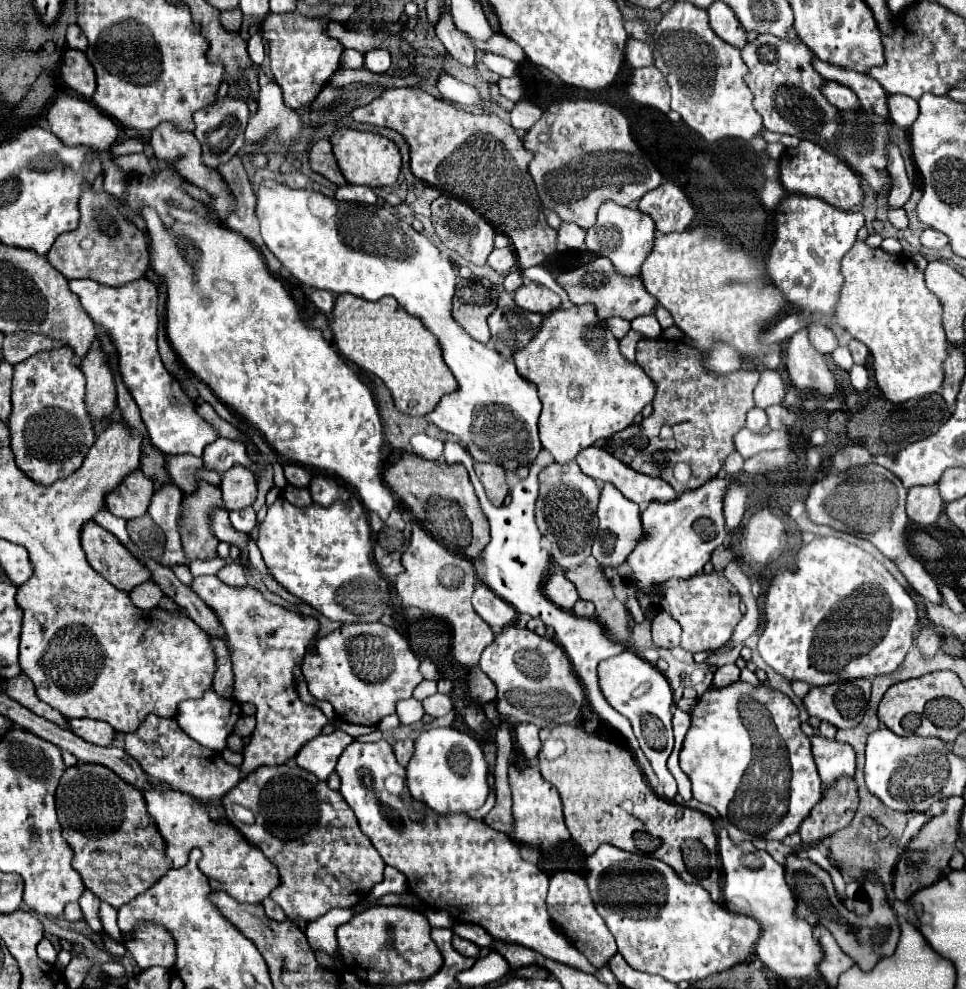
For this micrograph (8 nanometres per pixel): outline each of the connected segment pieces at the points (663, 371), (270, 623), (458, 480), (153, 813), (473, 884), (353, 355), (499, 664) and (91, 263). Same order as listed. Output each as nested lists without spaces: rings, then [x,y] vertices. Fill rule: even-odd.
[[[642,339],[636,345],[636,361],[656,381],[658,393],[654,397],[654,413],[640,425],[616,433],[606,445],[608,451],[640,473],[662,477],[676,493],[704,485],[708,479],[718,475],[722,461],[726,461],[730,453],[736,453],[734,435],[744,427],[746,413],[756,407],[752,393],[760,373],[746,369],[722,377],[706,373],[702,361],[698,361],[698,351],[690,349],[684,341]],[[664,425],[670,425],[674,433],[670,439],[660,439],[660,429]],[[680,461],[686,461],[692,467],[694,475],[688,483],[678,483],[672,475],[674,465]]]
[[[214,575],[194,577],[190,587],[216,613],[224,627],[226,641],[232,649],[234,699],[238,703],[256,705],[258,725],[244,749],[242,775],[248,775],[262,765],[286,763],[304,743],[320,735],[322,727],[328,723],[318,707],[308,705],[298,697],[294,679],[294,667],[302,665],[304,655],[310,649],[314,651],[320,623],[314,617],[266,601],[262,593],[252,587],[230,587]]]
[[[404,453],[392,467],[388,467],[384,471],[384,481],[402,499],[402,503],[414,513],[414,517],[418,521],[422,521],[422,523],[428,521],[426,519],[426,501],[430,497],[436,495],[436,497],[442,497],[442,499],[458,501],[458,505],[464,509],[466,519],[472,525],[472,541],[470,541],[470,545],[464,547],[464,555],[474,559],[486,547],[486,543],[488,543],[486,517],[482,515],[482,509],[478,505],[476,493],[472,489],[472,483],[468,479],[468,473],[466,473],[464,465],[460,465],[460,463],[448,465],[448,463],[440,463],[440,461],[428,461],[428,459],[424,459],[424,457],[416,455],[416,453]]]
[[[154,783],[152,789],[142,793],[146,799],[148,815],[166,843],[166,857],[172,861],[172,867],[184,867],[186,855],[192,849],[200,849],[202,859],[198,861],[198,865],[200,871],[210,879],[210,887],[214,891],[230,893],[230,897],[234,897],[238,903],[260,903],[270,895],[272,889],[280,885],[276,865],[268,857],[264,857],[258,847],[250,845],[250,841],[246,841],[246,837],[226,819],[210,819],[204,801],[194,801],[194,797],[176,793],[162,783]]]
[[[384,739],[374,741],[374,743],[362,743],[362,741],[350,743],[344,749],[342,757],[338,759],[336,773],[342,779],[340,793],[346,799],[346,803],[352,807],[352,811],[356,813],[360,829],[370,837],[370,841],[382,855],[384,863],[400,869],[406,875],[408,885],[410,885],[408,889],[426,907],[446,909],[454,921],[480,925],[496,941],[522,945],[548,959],[566,963],[566,965],[582,969],[586,973],[596,973],[596,969],[586,961],[586,957],[578,949],[574,949],[570,945],[570,941],[552,927],[550,915],[546,911],[548,875],[542,873],[534,863],[524,861],[520,855],[520,847],[516,843],[512,843],[512,839],[508,835],[504,835],[502,831],[490,829],[484,821],[472,819],[464,813],[450,813],[450,817],[438,817],[438,813],[426,811],[426,817],[420,823],[416,823],[408,817],[408,811],[406,811],[402,799],[384,789],[384,781],[388,775],[406,777],[406,769],[402,765],[398,765],[392,747]]]
[[[338,295],[330,323],[340,353],[378,375],[392,393],[396,407],[408,415],[426,415],[436,409],[442,395],[458,389],[454,375],[444,363],[438,339],[418,321],[410,317],[394,297],[366,301],[354,295]]]
[[[504,627],[494,643],[484,649],[480,669],[492,679],[498,689],[496,711],[516,723],[534,723],[538,727],[554,727],[574,723],[584,703],[584,691],[572,665],[554,641],[532,633],[530,629]]]
[[[84,185],[80,197],[80,223],[78,229],[62,233],[46,259],[66,279],[94,279],[102,285],[118,287],[136,281],[148,271],[148,245],[144,233],[130,223],[112,195],[106,191],[94,191],[92,185]]]

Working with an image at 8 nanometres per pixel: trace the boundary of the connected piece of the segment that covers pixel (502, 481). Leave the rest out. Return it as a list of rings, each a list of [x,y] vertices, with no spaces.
[[[474,463],[474,469],[476,469],[476,475],[486,489],[490,503],[500,507],[508,495],[504,469],[500,465],[494,465],[494,463]]]

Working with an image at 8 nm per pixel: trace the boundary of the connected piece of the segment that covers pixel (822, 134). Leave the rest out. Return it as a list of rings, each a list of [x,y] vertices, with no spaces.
[[[758,35],[752,43],[748,43],[742,49],[742,59],[748,65],[746,73],[746,85],[754,93],[754,109],[762,115],[764,127],[774,131],[774,133],[784,133],[784,135],[794,135],[798,139],[808,139],[818,145],[826,145],[828,141],[834,141],[836,131],[840,129],[838,117],[840,111],[834,109],[826,97],[820,93],[820,83],[824,81],[812,67],[812,53],[802,45],[800,41],[782,41],[774,35]]]

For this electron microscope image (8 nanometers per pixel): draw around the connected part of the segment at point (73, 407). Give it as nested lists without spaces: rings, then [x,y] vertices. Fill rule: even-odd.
[[[58,347],[52,351],[40,351],[34,357],[14,365],[12,377],[12,415],[10,415],[10,435],[12,451],[16,455],[18,467],[36,483],[50,485],[62,477],[72,475],[80,469],[88,449],[94,445],[96,435],[92,431],[90,417],[84,405],[84,373],[74,359],[70,347]]]

